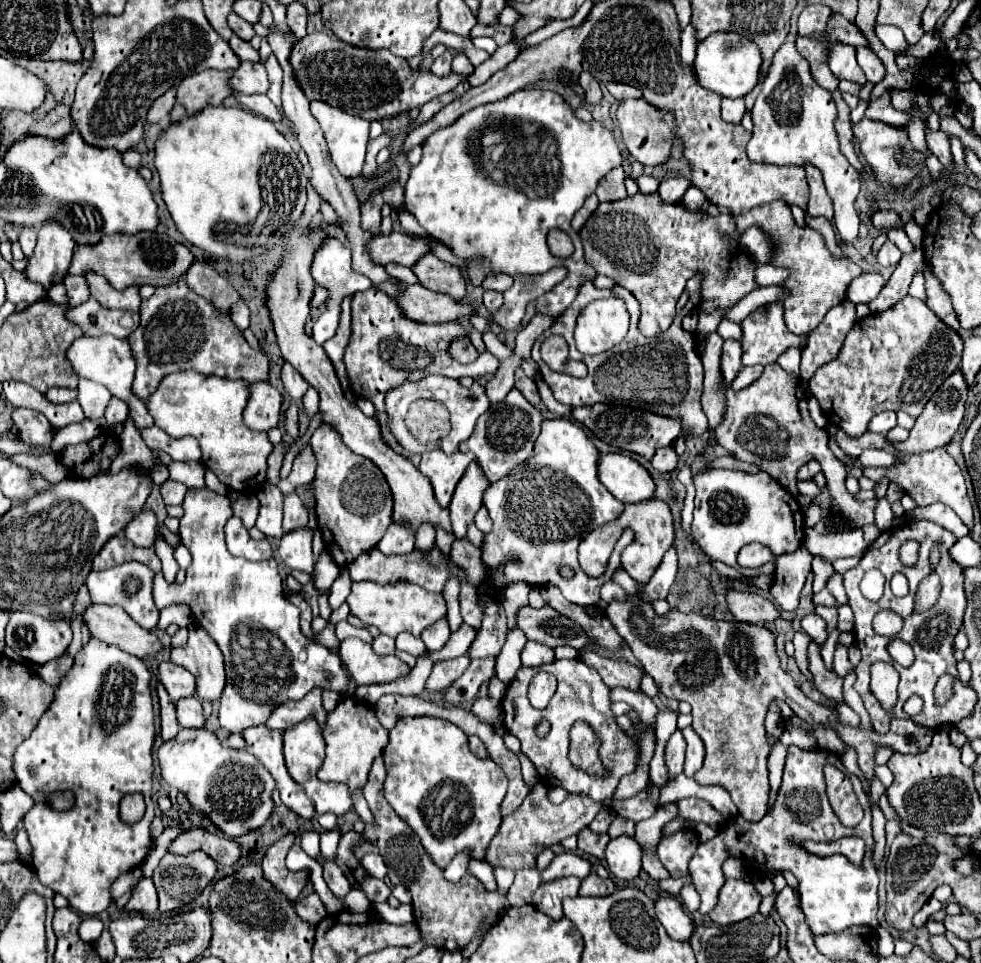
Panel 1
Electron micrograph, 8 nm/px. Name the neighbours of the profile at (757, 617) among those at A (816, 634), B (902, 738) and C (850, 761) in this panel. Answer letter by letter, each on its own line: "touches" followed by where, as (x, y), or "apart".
A: apart
B: touches (747, 623)
C: apart

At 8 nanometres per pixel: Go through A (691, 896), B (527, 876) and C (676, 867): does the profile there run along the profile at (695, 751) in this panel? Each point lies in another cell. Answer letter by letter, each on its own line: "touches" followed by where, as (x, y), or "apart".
A: apart
B: apart
C: apart

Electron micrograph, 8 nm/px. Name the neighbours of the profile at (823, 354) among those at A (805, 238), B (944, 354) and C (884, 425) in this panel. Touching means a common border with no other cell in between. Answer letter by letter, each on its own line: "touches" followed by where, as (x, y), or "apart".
A: touches (826, 314)
B: touches (836, 356)
C: apart

